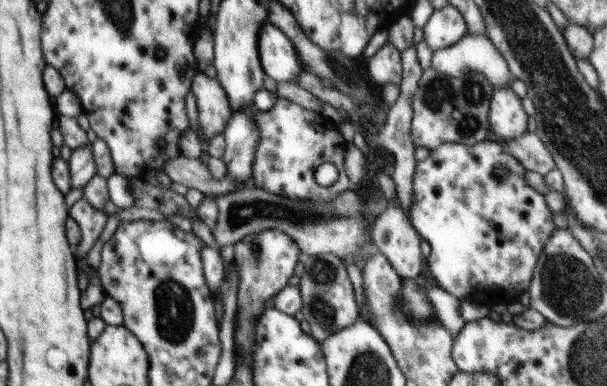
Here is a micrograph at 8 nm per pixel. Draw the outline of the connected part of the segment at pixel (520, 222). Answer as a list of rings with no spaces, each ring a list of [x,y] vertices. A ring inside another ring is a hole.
[[[487,138],[483,142],[478,142],[470,147],[461,143],[445,143],[440,145],[438,149],[431,151],[429,156],[423,161],[419,161],[416,165],[412,191],[412,205],[410,205],[410,219],[416,231],[420,233],[422,240],[428,241],[431,245],[430,256],[426,260],[426,264],[430,267],[432,277],[436,279],[436,283],[440,285],[446,293],[458,297],[460,300],[471,300],[480,303],[492,303],[494,301],[503,300],[505,303],[515,302],[519,297],[527,291],[535,274],[536,263],[538,263],[540,253],[544,251],[544,245],[552,239],[552,233],[557,230],[554,224],[554,213],[548,208],[544,194],[536,191],[534,187],[526,183],[526,169],[518,163],[518,159],[514,159],[508,151],[504,151],[504,147],[500,143],[496,143],[496,139]],[[498,167],[504,167],[508,173],[504,177],[496,175],[494,171]]]

